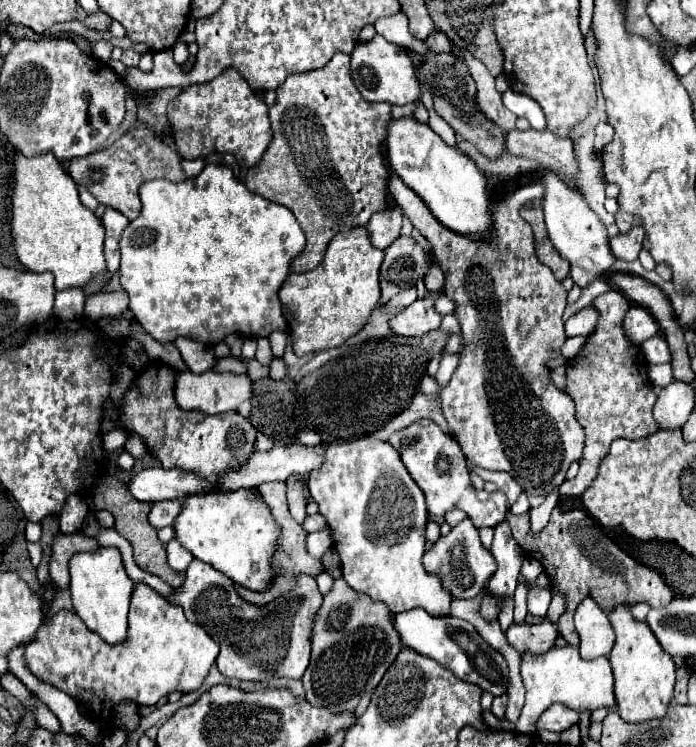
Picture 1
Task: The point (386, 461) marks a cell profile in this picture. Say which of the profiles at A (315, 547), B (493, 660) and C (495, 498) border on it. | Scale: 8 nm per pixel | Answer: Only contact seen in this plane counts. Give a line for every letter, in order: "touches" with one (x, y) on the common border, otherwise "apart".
A: touches (331, 536)
B: touches (423, 609)
C: touches (407, 470)

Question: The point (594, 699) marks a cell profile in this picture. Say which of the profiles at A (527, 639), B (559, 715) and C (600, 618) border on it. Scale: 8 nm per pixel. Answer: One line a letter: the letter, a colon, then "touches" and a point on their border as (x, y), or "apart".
A: touches (539, 654)
B: touches (550, 706)
C: touches (588, 659)

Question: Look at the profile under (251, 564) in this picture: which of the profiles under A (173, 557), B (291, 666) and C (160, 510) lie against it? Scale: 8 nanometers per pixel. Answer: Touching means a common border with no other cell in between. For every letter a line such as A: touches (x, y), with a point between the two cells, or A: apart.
A: touches (184, 547)
B: touches (216, 569)
C: touches (178, 513)

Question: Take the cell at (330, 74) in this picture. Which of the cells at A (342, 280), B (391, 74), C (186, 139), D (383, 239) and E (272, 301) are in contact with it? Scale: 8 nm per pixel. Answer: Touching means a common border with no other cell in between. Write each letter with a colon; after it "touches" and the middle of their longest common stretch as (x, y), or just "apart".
A: touches (326, 247)
B: touches (358, 89)
C: touches (271, 140)
D: touches (375, 212)
E: touches (290, 212)

